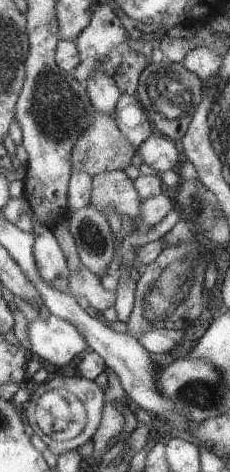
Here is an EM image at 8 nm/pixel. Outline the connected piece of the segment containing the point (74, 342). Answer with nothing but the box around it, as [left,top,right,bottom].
[27,311,89,367]

